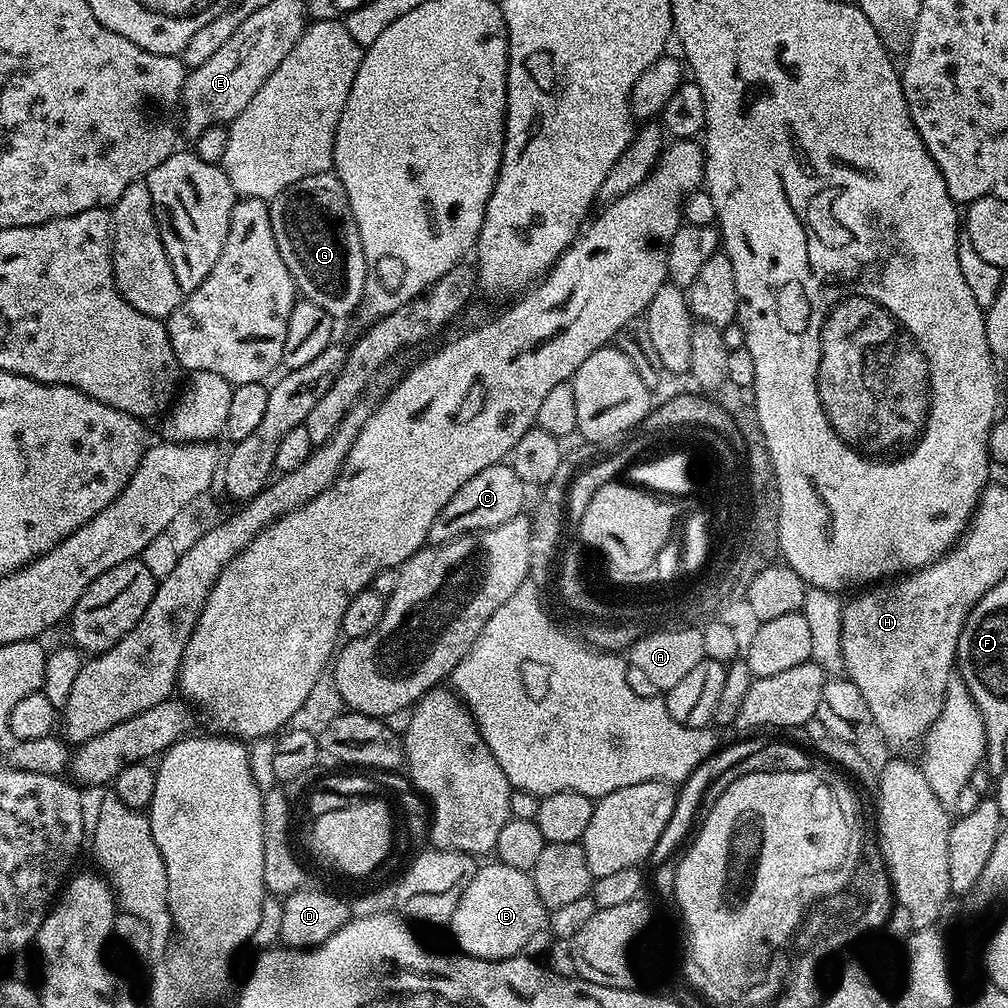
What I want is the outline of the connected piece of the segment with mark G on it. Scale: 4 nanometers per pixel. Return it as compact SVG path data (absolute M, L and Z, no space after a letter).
M331 171L314 174L310 178L302 178L298 182L291 184L286 190L279 192L279 194L270 201L268 213L270 214L270 226L274 230L274 242L278 242L278 254L282 254L282 262L286 262L286 270L290 270L299 295L305 300L312 300L318 306L322 306L322 310L326 310L333 318L348 316L351 312L353 315L353 313L359 309L360 301L364 298L366 258L362 254L362 238L358 234L358 226L354 222L354 214L350 210L350 202L346 198L346 190L342 186L342 182Z

